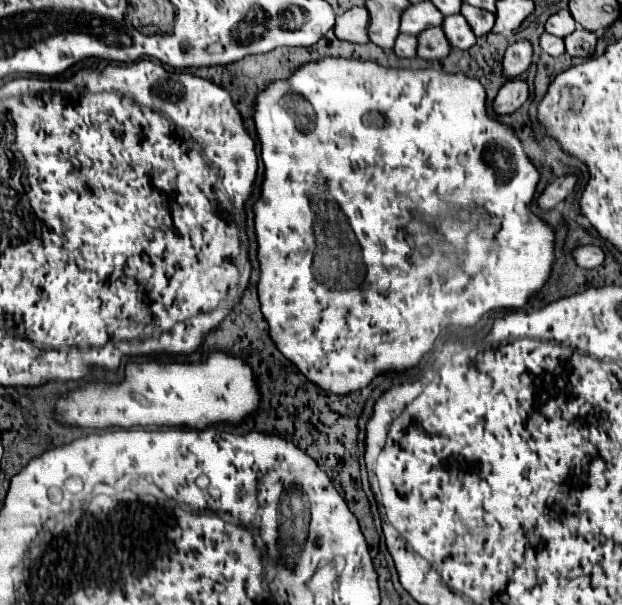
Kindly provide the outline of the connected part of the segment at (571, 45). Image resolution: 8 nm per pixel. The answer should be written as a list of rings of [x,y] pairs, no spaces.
[[[581,26],[575,28],[575,32],[571,36],[565,36],[565,50],[569,56],[579,56],[579,58],[589,58],[595,52],[595,44],[597,44],[597,36]]]

